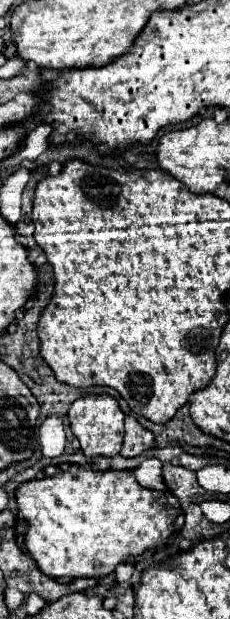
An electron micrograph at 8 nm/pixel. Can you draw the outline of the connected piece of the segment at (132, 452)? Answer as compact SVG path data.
M132 415L126 417L126 433L124 433L124 445L120 455L122 457L138 457L146 449L154 445L152 431L144 429Z

